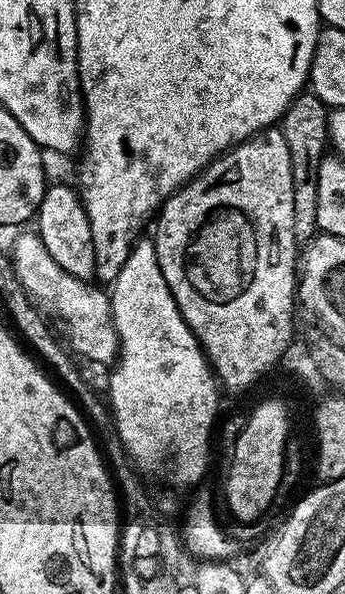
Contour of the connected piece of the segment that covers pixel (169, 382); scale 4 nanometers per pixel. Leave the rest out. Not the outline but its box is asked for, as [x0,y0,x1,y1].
[106,239,221,487]

